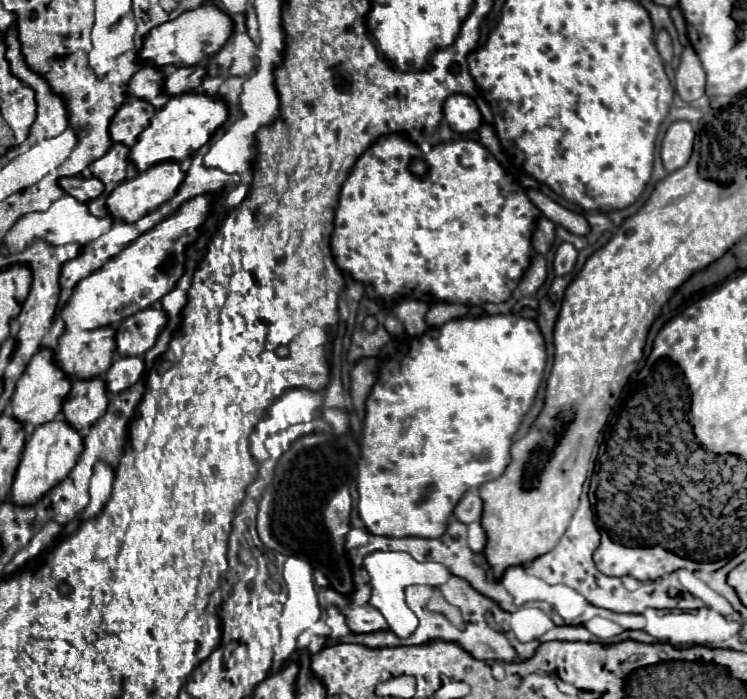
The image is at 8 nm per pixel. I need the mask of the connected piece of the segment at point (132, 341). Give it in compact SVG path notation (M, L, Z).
M148 307L138 311L136 315L124 319L118 325L116 347L120 355L144 355L150 347L154 347L158 335L168 323L168 315L164 309Z

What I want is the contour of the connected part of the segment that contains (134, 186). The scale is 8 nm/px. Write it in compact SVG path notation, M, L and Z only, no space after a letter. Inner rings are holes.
M164 161L164 163L156 163L150 169L138 173L134 179L128 179L124 183L120 183L112 193L110 199L106 201L106 207L110 209L112 217L116 219L126 219L128 223L138 221L140 217L152 213L156 207L160 207L162 203L166 203L168 199L172 199L172 195L178 191L180 183L184 181L184 171L180 167L180 163L176 161Z

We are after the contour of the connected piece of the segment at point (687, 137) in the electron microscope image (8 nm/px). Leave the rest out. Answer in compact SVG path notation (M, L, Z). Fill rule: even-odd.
M676 121L668 127L662 141L662 161L668 173L684 167L692 155L694 129L688 121Z

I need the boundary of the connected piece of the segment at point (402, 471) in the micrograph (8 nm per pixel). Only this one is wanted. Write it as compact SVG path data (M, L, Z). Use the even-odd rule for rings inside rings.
M486 315L478 319L462 317L462 319L452 319L444 323L442 327L428 327L420 337L414 337L408 341L408 351L404 351L404 359L398 363L398 367L390 367L388 361L382 365L380 377L376 385L372 387L372 393L366 401L366 417L364 417L364 429L362 429L362 461L358 469L358 493L360 493L360 503L358 511L368 525L366 529L374 535L386 535L386 537L426 537L426 539L438 539L444 535L444 527L448 527L450 517L454 515L456 503L462 499L462 495L468 489L480 487L486 481L498 479L506 465L510 463L510 447L512 447L512 437L518 431L524 415L532 409L536 401L536 393L540 389L542 377L546 369L546 343L540 333L540 327L532 319L524 319L518 315ZM488 451L490 459L488 461L478 461L476 455Z

